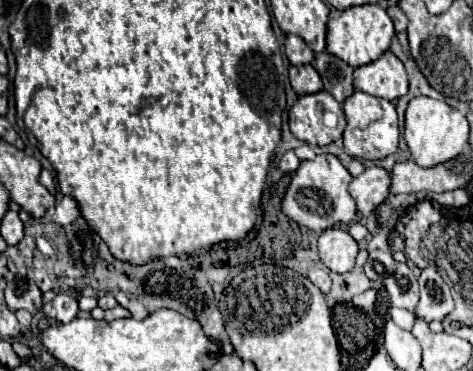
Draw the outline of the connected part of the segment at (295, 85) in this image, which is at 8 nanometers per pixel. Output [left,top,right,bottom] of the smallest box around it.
[289,64,323,94]

